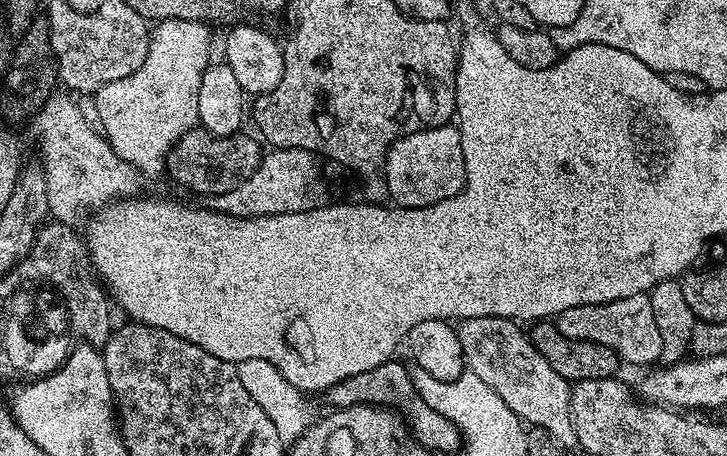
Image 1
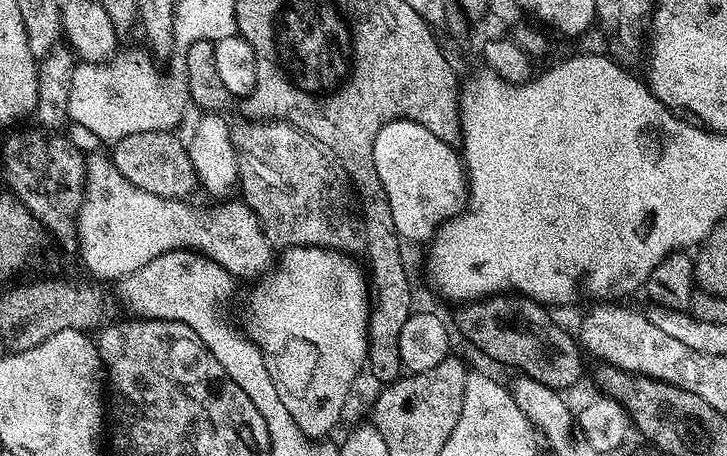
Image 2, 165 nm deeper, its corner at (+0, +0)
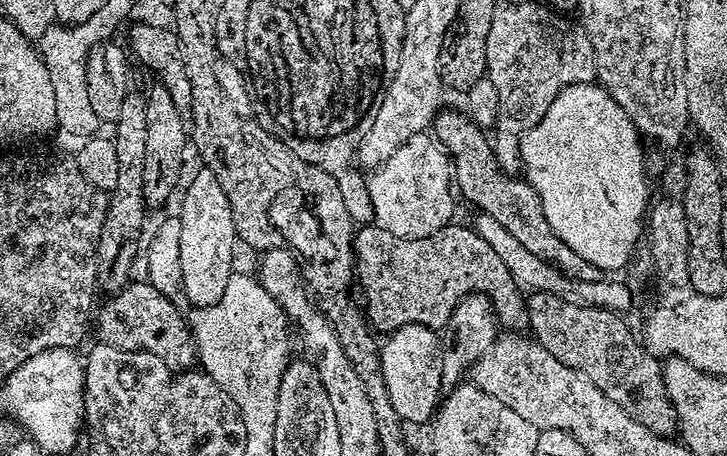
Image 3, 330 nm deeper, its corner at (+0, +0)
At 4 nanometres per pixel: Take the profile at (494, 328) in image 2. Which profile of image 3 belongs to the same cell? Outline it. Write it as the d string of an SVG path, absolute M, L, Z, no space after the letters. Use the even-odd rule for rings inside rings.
M453 222L438 230L433 236L417 240L399 240L397 236L391 236L385 228L364 226L355 233L354 247L356 250L354 276L358 281L358 288L364 291L366 319L377 333L391 334L402 326L411 324L432 326L435 325L435 320L447 321L456 309L458 298L473 294L491 300L497 321L503 327L505 324L508 328L523 329L528 323L525 293L514 282L510 270L506 270L502 258L498 258L498 254L494 254L494 250L486 242L482 242L475 227L463 228L459 222Z

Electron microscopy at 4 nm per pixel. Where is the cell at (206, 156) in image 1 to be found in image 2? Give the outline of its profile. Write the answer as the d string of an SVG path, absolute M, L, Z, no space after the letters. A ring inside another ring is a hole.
M143 132L130 134L117 142L111 149L112 165L134 186L150 194L160 195L162 198L184 200L191 197L192 191L197 191L198 181L196 171L190 162L190 154L185 141L179 140L172 132Z

